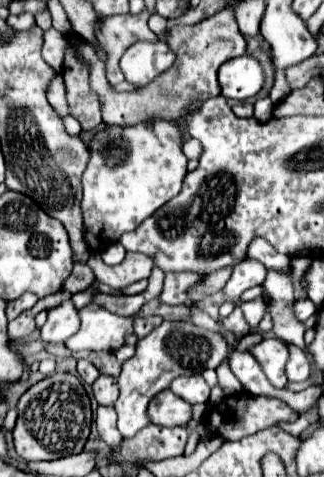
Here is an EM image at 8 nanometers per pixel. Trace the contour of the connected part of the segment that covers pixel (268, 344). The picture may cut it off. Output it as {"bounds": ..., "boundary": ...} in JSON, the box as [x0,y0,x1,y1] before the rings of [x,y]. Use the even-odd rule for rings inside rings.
{"bounds":[249,339,289,389],"boundary":[[[263,339],[255,349],[249,349],[249,353],[263,365],[263,373],[267,373],[267,379],[277,389],[283,389],[287,383],[285,363],[289,357],[287,345],[279,339]]]}

